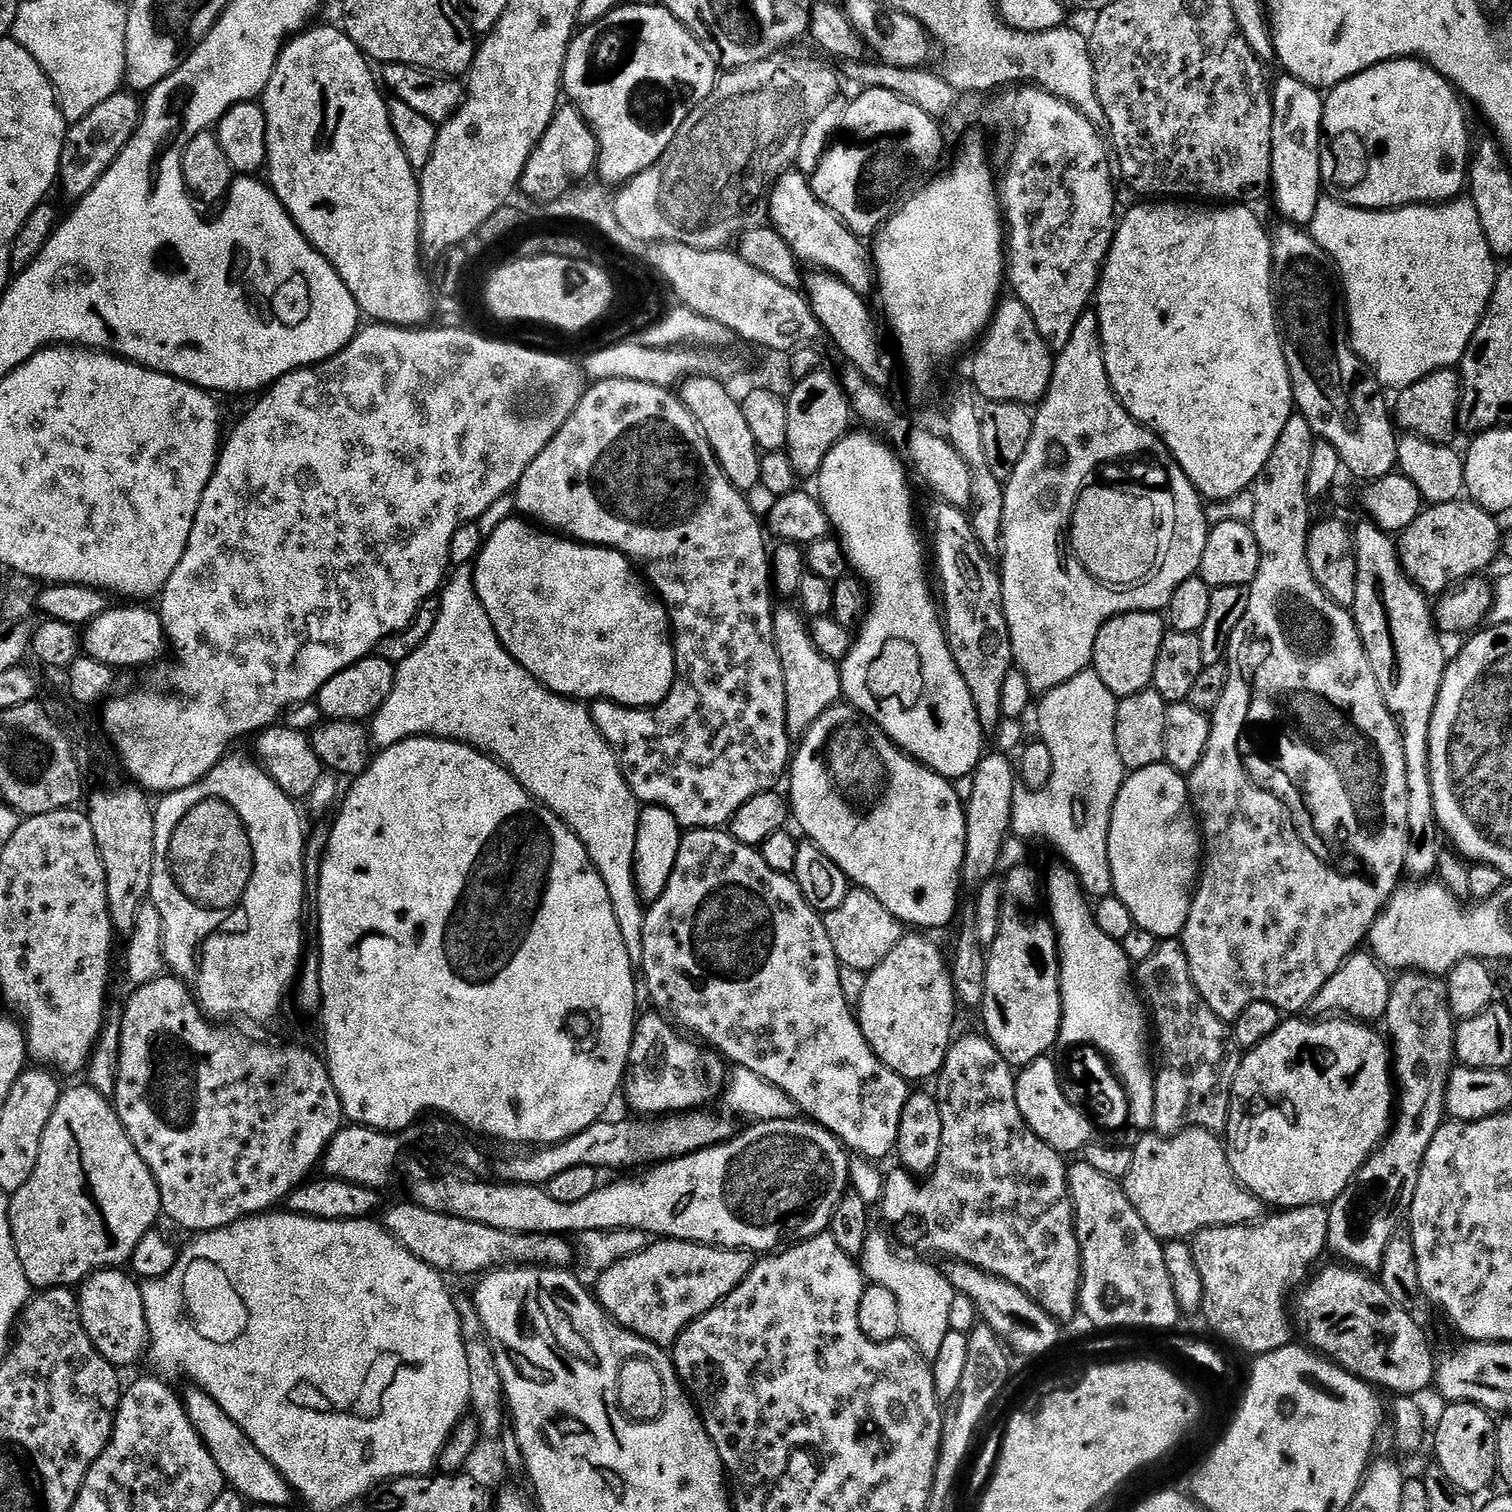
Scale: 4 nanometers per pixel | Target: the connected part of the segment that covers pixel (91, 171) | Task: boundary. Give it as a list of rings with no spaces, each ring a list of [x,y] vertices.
[[[121,90],[106,98],[106,102],[94,106],[86,118],[69,127],[68,133],[64,135],[58,177],[59,191],[64,191],[69,196],[69,201],[82,199],[96,185],[98,178],[102,178],[104,171],[118,159],[120,151],[136,133],[141,111],[141,101],[135,95]]]

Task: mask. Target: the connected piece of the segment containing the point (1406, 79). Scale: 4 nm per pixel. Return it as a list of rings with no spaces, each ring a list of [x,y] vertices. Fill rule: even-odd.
[[[1388,60],[1385,64],[1376,64],[1346,82],[1331,89],[1322,104],[1322,139],[1318,144],[1320,158],[1320,182],[1329,197],[1343,200],[1353,208],[1370,208],[1387,210],[1390,208],[1407,208],[1409,204],[1434,204],[1457,199],[1465,191],[1466,173],[1469,169],[1470,148],[1468,152],[1468,130],[1464,126],[1464,108],[1461,97],[1455,88],[1440,73],[1427,64],[1414,60]]]

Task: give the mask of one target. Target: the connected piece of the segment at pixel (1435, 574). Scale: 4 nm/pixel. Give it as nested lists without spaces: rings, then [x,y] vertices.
[[[1473,502],[1433,504],[1425,507],[1416,520],[1398,536],[1398,557],[1404,576],[1425,594],[1444,594],[1453,586],[1483,573],[1480,571],[1495,558],[1496,552],[1498,556],[1502,548],[1502,528],[1496,525],[1496,521],[1497,517],[1493,513],[1484,511]]]

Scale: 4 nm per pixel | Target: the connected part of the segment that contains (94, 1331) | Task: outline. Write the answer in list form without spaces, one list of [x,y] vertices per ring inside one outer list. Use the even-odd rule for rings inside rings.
[[[101,1270],[99,1272],[94,1272],[91,1276],[88,1277],[87,1280],[83,1281],[83,1283],[79,1285],[78,1291],[80,1291],[80,1312],[78,1308],[78,1323],[80,1327],[83,1328],[85,1336],[88,1337],[88,1341],[91,1342],[92,1351],[96,1352],[97,1355],[103,1358],[103,1360],[107,1362],[107,1364],[113,1365],[117,1369],[123,1370],[123,1368],[126,1367],[127,1364],[134,1363],[135,1360],[139,1358],[143,1350],[145,1353],[148,1327],[146,1326],[144,1320],[143,1304],[141,1302],[140,1292],[138,1291],[138,1288],[135,1288],[135,1286],[132,1285],[131,1278],[128,1277],[126,1273],[120,1271],[124,1270]]]

